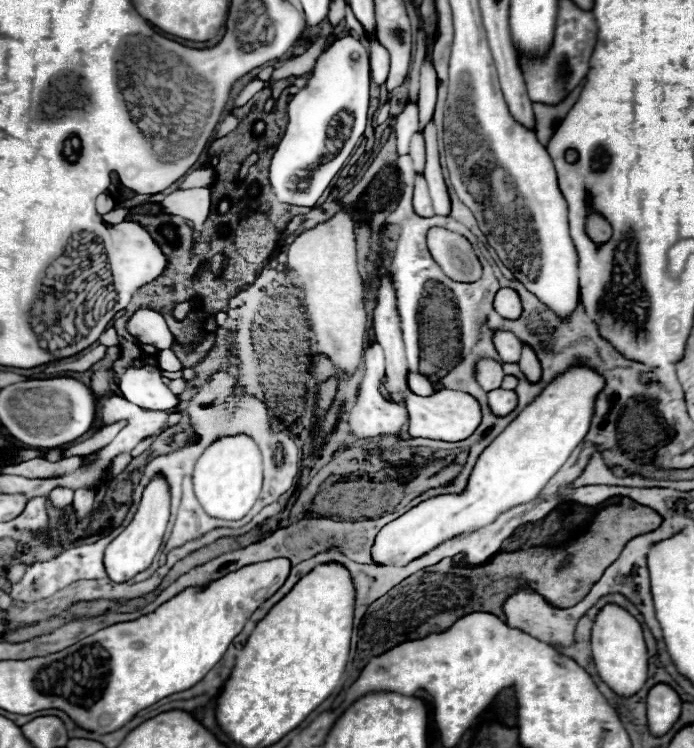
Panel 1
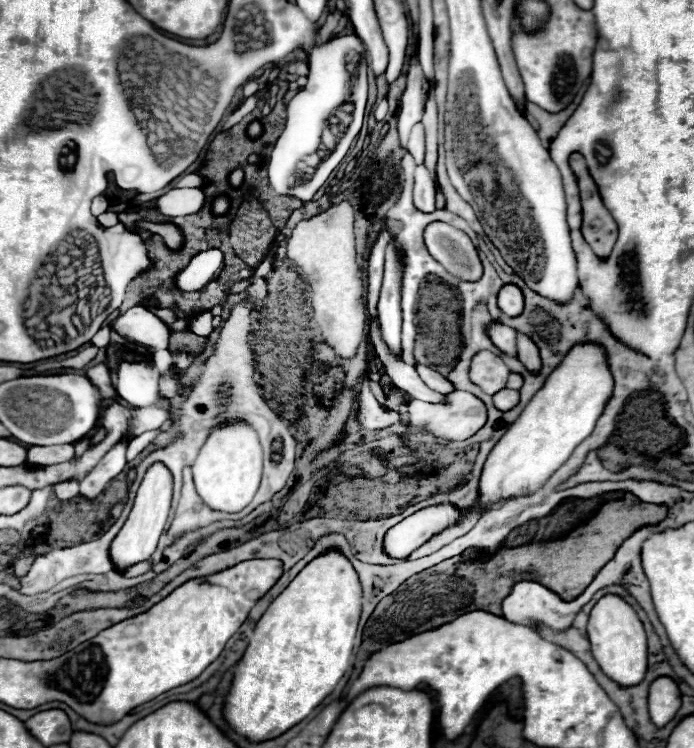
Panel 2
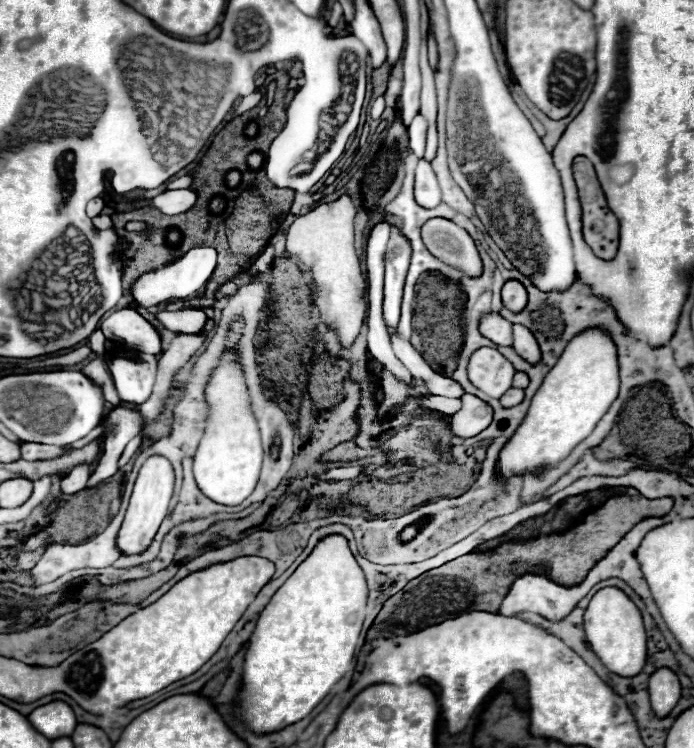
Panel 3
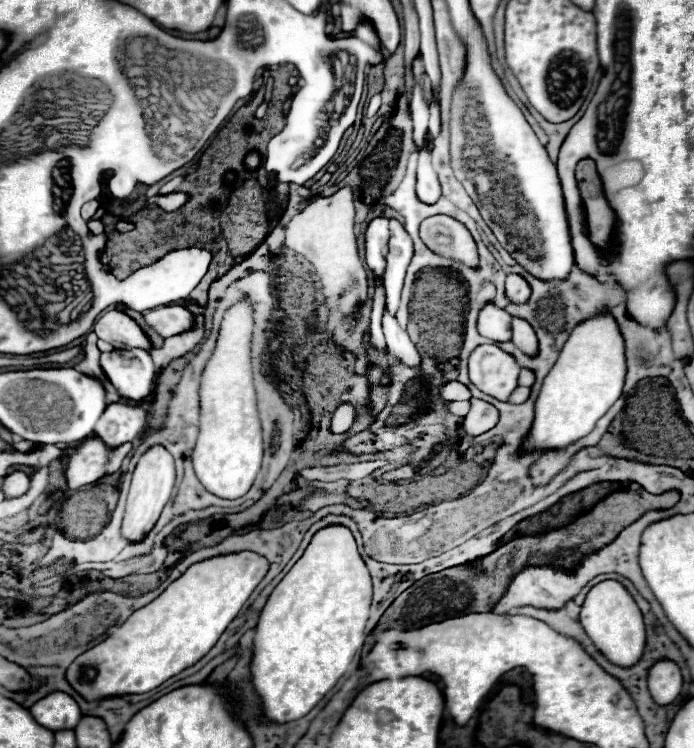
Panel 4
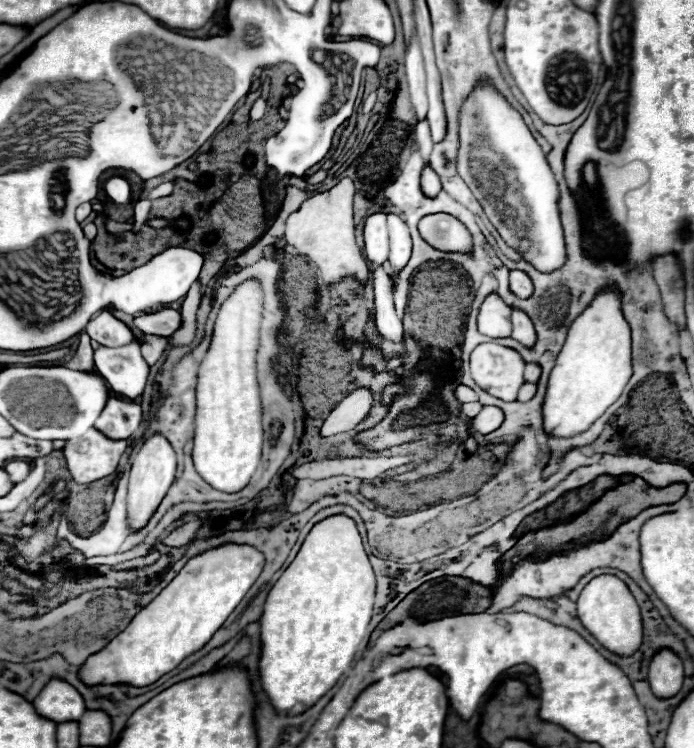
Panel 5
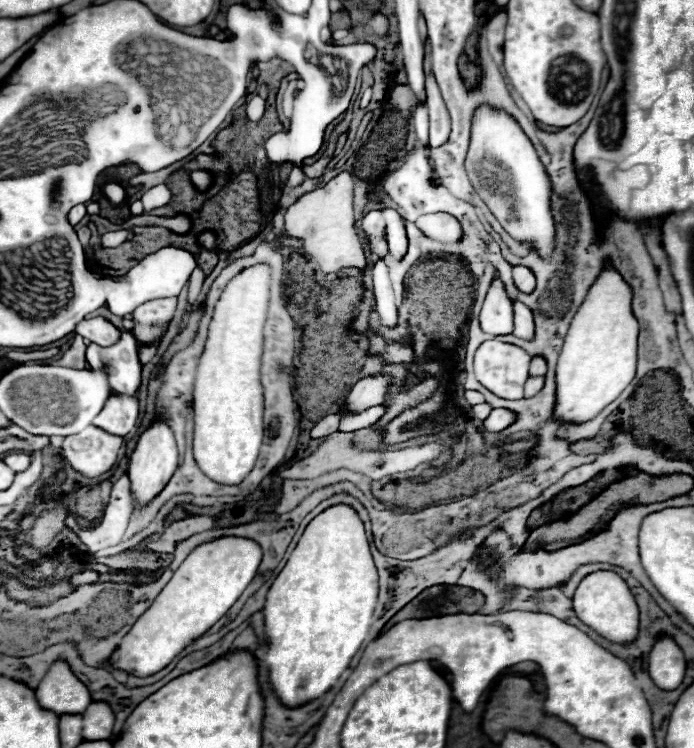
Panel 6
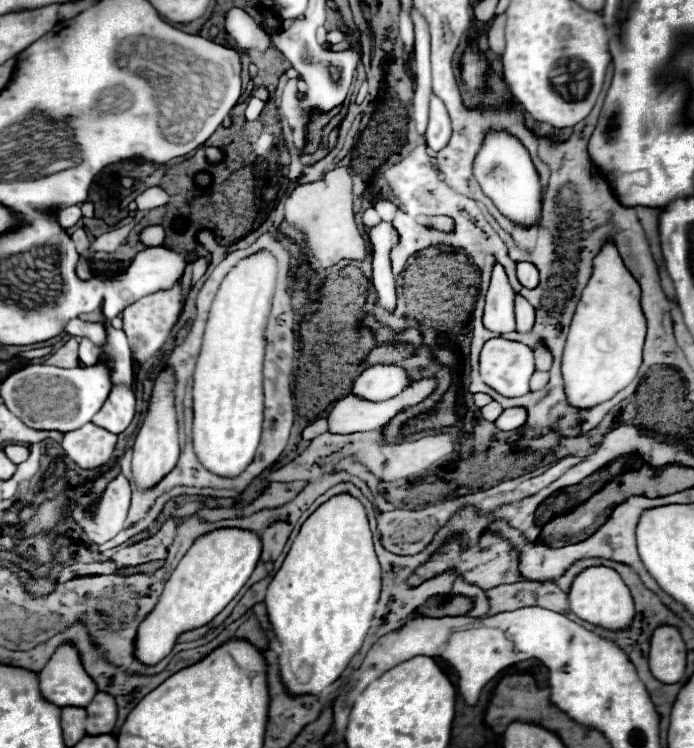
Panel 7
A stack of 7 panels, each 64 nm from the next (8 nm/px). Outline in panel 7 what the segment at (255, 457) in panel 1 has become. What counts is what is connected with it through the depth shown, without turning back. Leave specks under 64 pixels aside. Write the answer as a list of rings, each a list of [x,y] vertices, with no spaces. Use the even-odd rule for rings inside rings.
[[[258,250],[252,256],[242,258],[222,280],[206,320],[206,332],[202,350],[194,368],[194,452],[198,460],[214,474],[238,476],[254,458],[262,436],[262,362],[264,362],[264,332],[270,316],[272,296],[276,288],[276,258],[268,250]]]

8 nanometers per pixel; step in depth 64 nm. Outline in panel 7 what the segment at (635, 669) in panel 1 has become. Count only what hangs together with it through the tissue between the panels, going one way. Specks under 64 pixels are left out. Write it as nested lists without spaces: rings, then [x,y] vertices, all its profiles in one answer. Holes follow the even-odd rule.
[[[590,566],[590,568],[582,570],[570,586],[568,604],[576,616],[580,616],[592,624],[598,624],[602,628],[610,628],[610,630],[624,628],[634,618],[634,602],[632,602],[628,588],[626,588],[624,580],[620,578],[620,574],[608,566]]]

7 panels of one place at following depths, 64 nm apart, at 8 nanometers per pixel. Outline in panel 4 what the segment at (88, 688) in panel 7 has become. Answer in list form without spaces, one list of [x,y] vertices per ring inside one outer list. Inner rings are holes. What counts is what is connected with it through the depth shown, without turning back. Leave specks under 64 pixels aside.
[[[50,692],[42,700],[38,700],[30,708],[32,716],[36,718],[38,724],[50,728],[50,730],[62,730],[62,728],[76,728],[80,720],[80,706],[78,702],[66,694],[66,692]]]

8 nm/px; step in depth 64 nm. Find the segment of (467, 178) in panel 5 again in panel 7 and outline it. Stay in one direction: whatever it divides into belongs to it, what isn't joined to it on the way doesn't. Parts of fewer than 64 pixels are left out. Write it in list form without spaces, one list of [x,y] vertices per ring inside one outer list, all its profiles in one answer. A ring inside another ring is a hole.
[[[490,132],[474,162],[474,176],[486,196],[512,220],[532,222],[540,210],[540,182],[526,148],[506,132]]]

